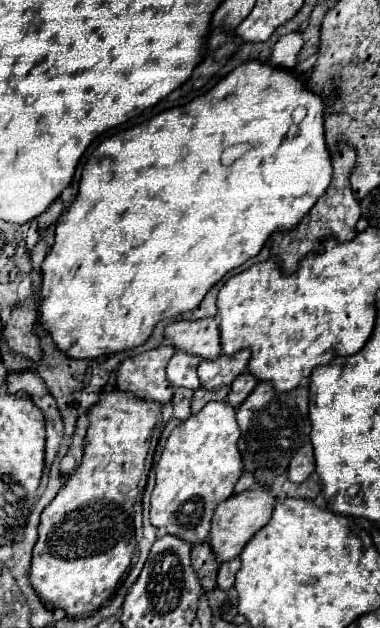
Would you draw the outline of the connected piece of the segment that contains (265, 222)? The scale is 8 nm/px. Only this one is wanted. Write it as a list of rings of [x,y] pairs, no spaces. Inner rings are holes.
[[[245,61],[239,67],[235,67],[229,75],[217,81],[217,85],[195,97],[183,107],[173,107],[157,117],[153,117],[147,123],[135,125],[127,131],[121,131],[109,139],[105,139],[91,155],[91,159],[83,167],[81,183],[79,183],[79,195],[69,207],[65,215],[61,215],[57,229],[55,229],[55,243],[51,247],[51,253],[43,261],[43,287],[41,287],[41,305],[39,305],[39,323],[51,333],[55,345],[71,357],[77,359],[95,359],[101,355],[111,355],[117,351],[125,351],[131,347],[137,347],[147,341],[153,327],[161,319],[169,319],[175,315],[181,315],[185,311],[195,309],[205,293],[221,281],[229,271],[243,265],[247,259],[255,257],[263,243],[275,233],[275,231],[289,231],[293,229],[307,213],[309,209],[319,201],[319,197],[327,191],[333,167],[331,167],[331,155],[327,151],[325,143],[325,125],[323,117],[327,111],[327,99],[317,95],[309,89],[303,75],[295,73],[293,69],[281,69],[271,67],[269,63],[261,61]],[[303,105],[307,109],[305,119],[297,125],[291,119],[291,113]],[[231,145],[249,145],[247,153],[243,153],[239,159],[235,159],[231,165],[221,163],[221,153]]]

